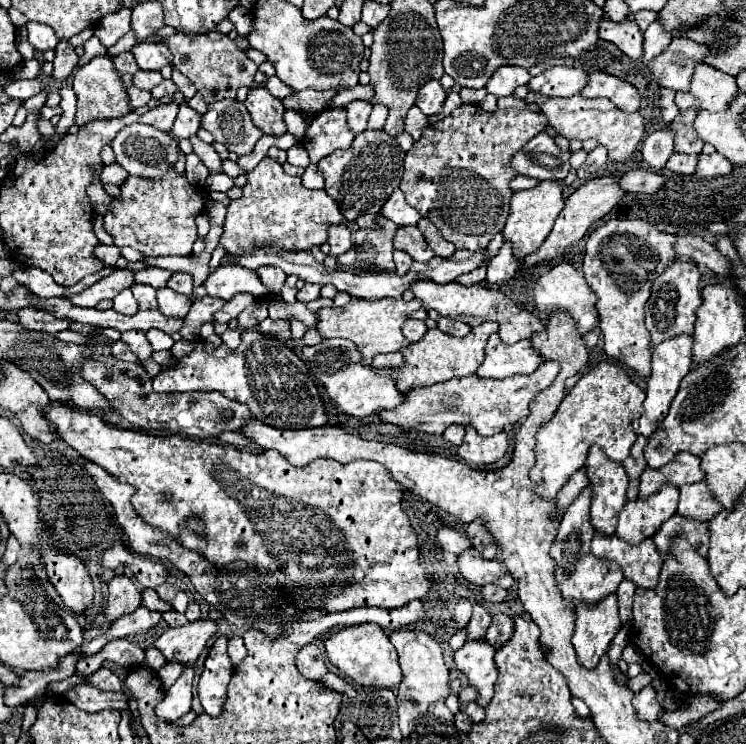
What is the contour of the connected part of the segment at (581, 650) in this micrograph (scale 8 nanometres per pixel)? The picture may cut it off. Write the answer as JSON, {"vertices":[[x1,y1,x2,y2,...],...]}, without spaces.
{"vertices":[[611,594,597,606,589,608,581,604,575,612,575,632,573,646,577,650,577,660,585,668,595,668,601,656,607,654,611,640,619,632,619,612,617,596]]}

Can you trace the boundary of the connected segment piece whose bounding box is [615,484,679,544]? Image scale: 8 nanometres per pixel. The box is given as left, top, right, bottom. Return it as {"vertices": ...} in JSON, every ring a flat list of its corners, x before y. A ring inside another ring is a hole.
{"vertices":[[665,484,657,494,649,496,649,500,627,502,619,514,615,536,627,544,639,544,651,538,677,510,677,496,679,490]]}

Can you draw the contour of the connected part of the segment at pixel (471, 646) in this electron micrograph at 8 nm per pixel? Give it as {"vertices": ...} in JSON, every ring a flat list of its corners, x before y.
{"vertices":[[465,642,461,650,455,652,455,666,465,674,467,684,477,690,475,702,481,708,487,708,493,698,493,684,497,680,497,668,493,662,495,650,483,642]]}

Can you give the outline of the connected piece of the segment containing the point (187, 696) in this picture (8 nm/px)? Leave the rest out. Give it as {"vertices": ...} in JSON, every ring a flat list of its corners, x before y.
{"vertices":[[185,666,179,680,165,692,165,698,155,708,159,720,175,722,183,714,187,714,191,710,191,698,193,698,191,688,193,688,193,668]]}

